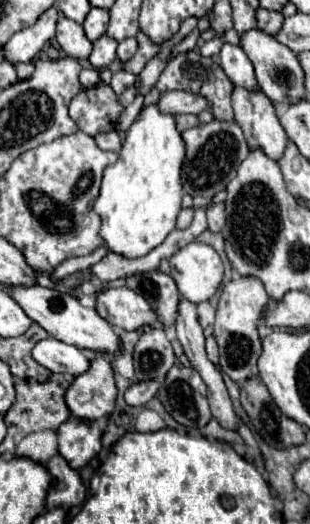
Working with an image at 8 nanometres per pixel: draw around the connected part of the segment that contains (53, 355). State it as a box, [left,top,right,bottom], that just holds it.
[32,338,90,376]

